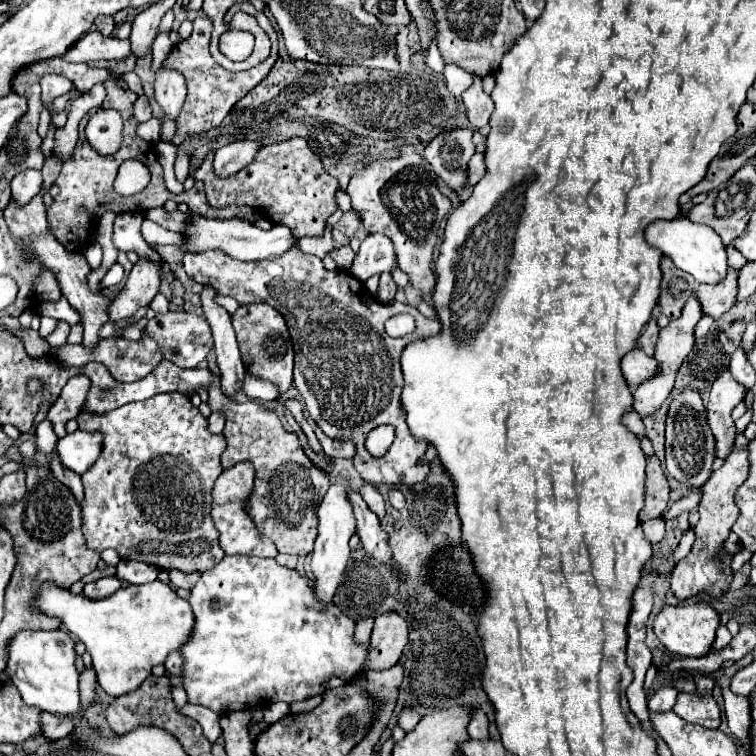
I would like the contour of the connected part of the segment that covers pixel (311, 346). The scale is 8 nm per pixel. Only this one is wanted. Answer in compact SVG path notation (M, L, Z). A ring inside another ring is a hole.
M299 249L265 261L237 261L227 253L187 253L183 257L183 267L191 279L209 283L219 295L229 295L241 305L265 301L285 315L295 349L295 387L299 389L311 419L325 435L355 445L357 453L353 465L365 481L385 483L389 487L413 487L431 473L429 463L419 463L428 443L415 439L405 421L405 409L401 405L405 381L399 359L409 343L441 333L435 319L423 317L407 303L385 307L373 299L365 285L351 273L341 269L327 271L319 257L303 255ZM399 313L413 315L417 329L407 337L391 339L385 333L385 321ZM383 423L395 427L395 441L381 459L367 459L369 451L363 445L365 435Z

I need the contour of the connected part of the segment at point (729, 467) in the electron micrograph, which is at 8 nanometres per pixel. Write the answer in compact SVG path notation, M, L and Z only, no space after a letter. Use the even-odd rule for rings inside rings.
M735 447L733 453L725 459L725 465L719 471L715 471L703 485L703 499L699 503L699 523L693 527L695 543L691 547L691 553L685 559L681 559L671 573L671 589L679 599L693 597L701 591L709 593L711 597L721 597L721 593L729 589L733 577L725 573L725 569L717 569L715 555L739 517L739 509L735 505L735 493L739 485L743 485L747 475L749 475L749 447L743 449Z

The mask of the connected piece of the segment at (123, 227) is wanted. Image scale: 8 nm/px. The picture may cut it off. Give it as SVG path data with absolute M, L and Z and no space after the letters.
M123 213L123 215L117 215L115 219L115 247L119 251L137 251L140 258L151 259L155 263L161 263L163 268L164 263L161 262L161 258L156 251L153 251L143 235L141 235L141 221L143 221L143 213Z

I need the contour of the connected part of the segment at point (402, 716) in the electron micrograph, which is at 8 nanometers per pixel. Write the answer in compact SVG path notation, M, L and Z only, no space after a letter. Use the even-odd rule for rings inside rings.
M403 709L401 713L399 713L399 725L401 725L401 729L405 731L405 733L409 733L411 729L415 729L415 725L419 723L419 713L417 711L413 711L413 709Z

